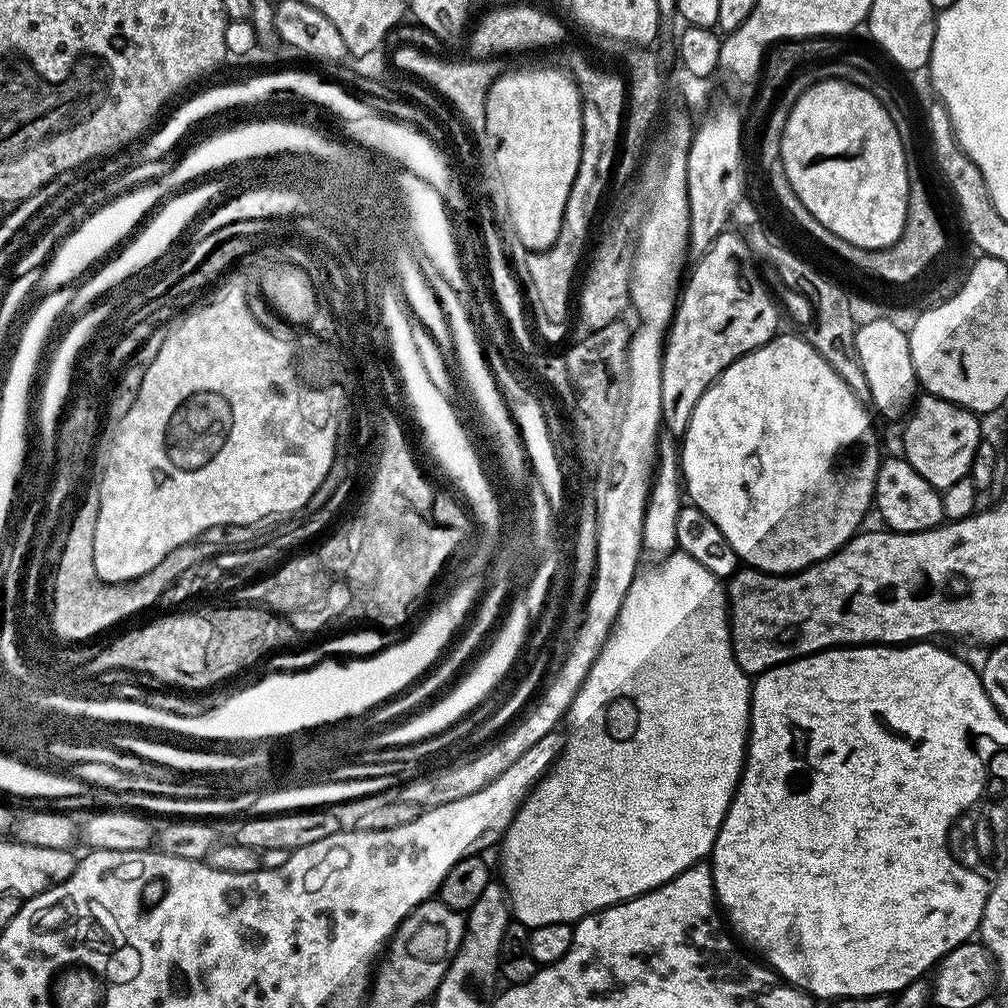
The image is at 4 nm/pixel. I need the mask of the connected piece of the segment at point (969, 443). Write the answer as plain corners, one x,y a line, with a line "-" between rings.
921,395
912,405
904,427
904,459
930,482
937,490
946,486
954,486
963,476
969,475
974,462
974,450
978,450
982,433
980,433
981,417
969,408
960,408
949,400
937,396

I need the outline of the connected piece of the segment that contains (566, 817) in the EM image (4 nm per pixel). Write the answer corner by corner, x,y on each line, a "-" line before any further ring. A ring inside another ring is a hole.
679,550
653,564
656,565
649,572
641,571
634,578
622,602
622,610
616,615
612,633
604,643
594,666
590,666
590,674
586,674
586,682
582,682
574,698
572,709
566,717
566,739
560,756
552,765
551,772
547,772
524,799
523,806
518,810
502,841
502,883
508,890
515,923
525,924
529,930
551,924
572,924
584,916
621,904
623,900
632,900
635,896
646,894
670,882
691,864
701,863
711,853
712,843
718,838
718,830
726,818
736,786
740,783
748,746
752,684
749,673
741,670
732,653
732,629
725,585
721,577
710,574
706,566
694,562
690,554

